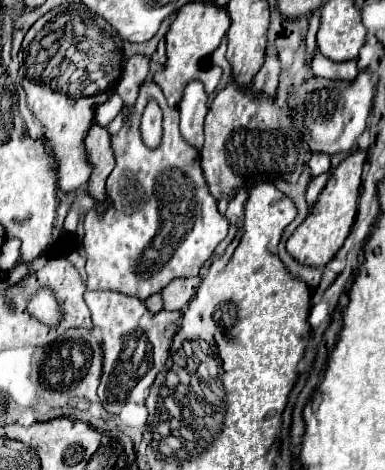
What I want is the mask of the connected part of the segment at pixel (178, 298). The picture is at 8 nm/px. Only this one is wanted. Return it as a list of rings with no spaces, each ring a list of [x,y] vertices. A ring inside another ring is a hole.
[[[200,275],[196,277],[182,277],[182,279],[174,279],[170,285],[166,285],[162,289],[162,297],[164,297],[164,309],[166,311],[180,311],[184,309],[190,299],[196,295],[196,289],[200,285]]]

